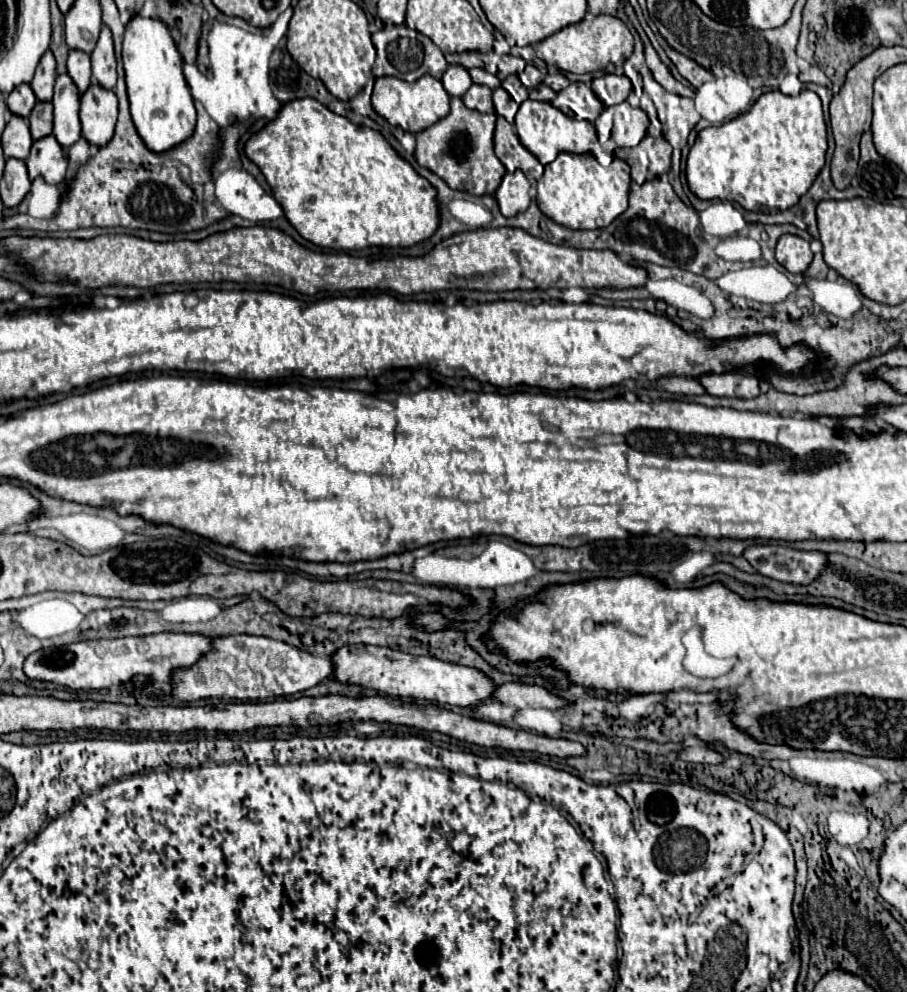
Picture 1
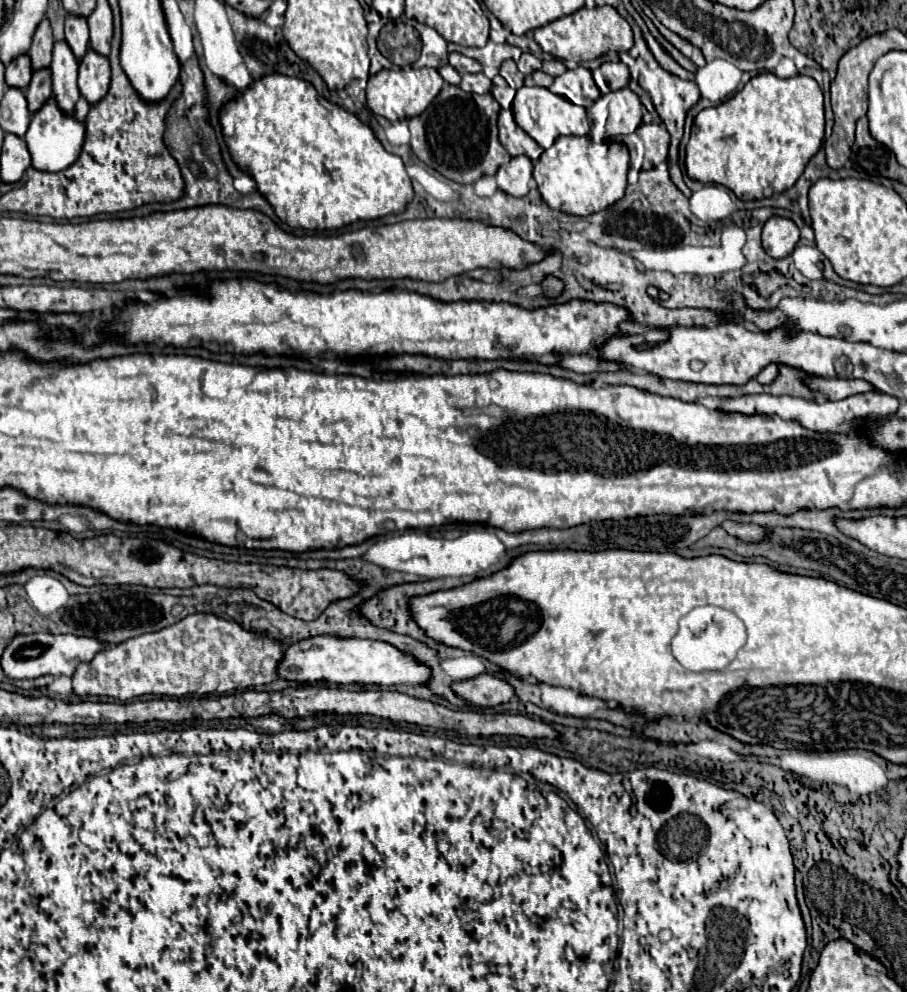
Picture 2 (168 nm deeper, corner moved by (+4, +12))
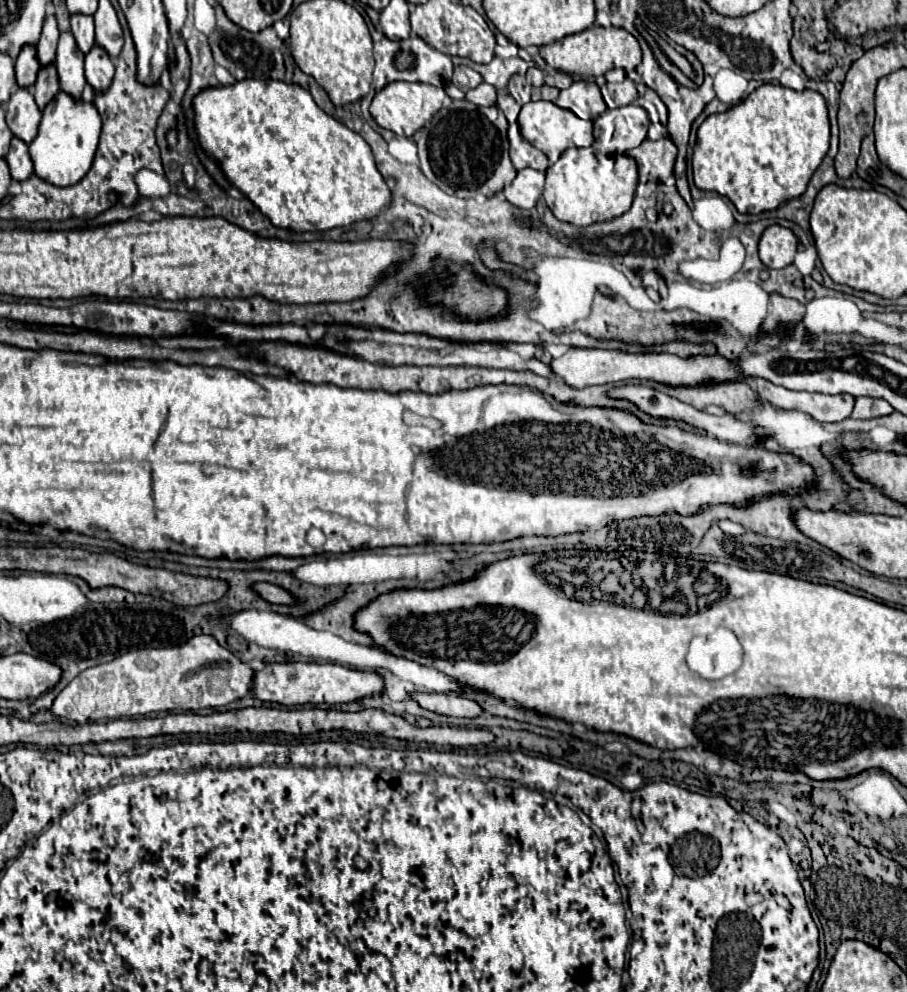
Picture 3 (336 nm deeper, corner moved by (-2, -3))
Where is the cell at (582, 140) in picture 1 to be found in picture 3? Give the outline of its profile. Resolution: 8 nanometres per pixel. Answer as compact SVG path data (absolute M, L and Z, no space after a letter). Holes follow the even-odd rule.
M529 101L521 107L517 119L521 127L521 135L535 145L539 151L543 151L549 159L549 163L555 163L559 155L569 147L591 147L593 145L593 123L583 121L577 115L571 115L571 111L557 107L551 101Z

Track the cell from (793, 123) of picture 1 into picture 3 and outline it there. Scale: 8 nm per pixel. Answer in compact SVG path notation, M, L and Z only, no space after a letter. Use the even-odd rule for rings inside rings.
M761 85L757 87L747 99L743 99L739 105L727 109L725 113L715 113L715 115L709 115L705 119L705 123L699 127L697 131L697 145L693 149L693 179L695 185L703 191L715 191L719 195L725 195L731 199L731 203L737 207L739 213L763 213L763 211L773 211L779 207L779 203L783 201L789 201L789 199L797 199L799 195L803 195L803 191L807 189L807 183L813 175L813 171L821 165L825 153L829 151L830 145L830 123L829 117L827 117L827 105L825 105L825 99L817 93L817 91L793 91L793 89L787 89L787 87L781 87L781 85Z

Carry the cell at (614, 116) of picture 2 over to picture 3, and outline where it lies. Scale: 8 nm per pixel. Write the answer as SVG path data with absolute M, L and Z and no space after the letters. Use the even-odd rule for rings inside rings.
M637 103L614 109L608 108L593 122L593 147L605 155L626 153L647 139L647 127L647 111Z

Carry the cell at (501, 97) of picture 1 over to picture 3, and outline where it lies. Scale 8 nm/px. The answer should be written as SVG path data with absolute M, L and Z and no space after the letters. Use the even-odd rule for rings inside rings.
M507 89L497 91L497 107L505 113L505 117L507 117L509 123L515 123L515 121L517 121L517 115L519 115L521 105L519 105L511 95L509 95Z

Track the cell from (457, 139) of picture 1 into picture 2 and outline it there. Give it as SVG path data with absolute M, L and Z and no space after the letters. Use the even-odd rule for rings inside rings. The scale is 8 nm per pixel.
M445 84L433 104L429 108L409 120L409 130L411 130L411 150L413 154L433 170L437 170L441 176L457 182L457 184L473 184L485 174L495 174L499 166L509 162L509 154L499 142L497 136L497 116L499 116L499 104L493 98L493 94L469 94L463 92L459 86Z

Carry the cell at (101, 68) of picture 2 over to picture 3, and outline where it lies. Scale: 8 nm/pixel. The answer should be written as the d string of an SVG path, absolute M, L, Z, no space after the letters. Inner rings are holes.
M95 45L85 55L85 79L87 79L87 83L95 89L95 93L107 91L111 87L113 73L115 73L115 65L113 65L111 57L107 55L107 51L103 51L101 47Z

